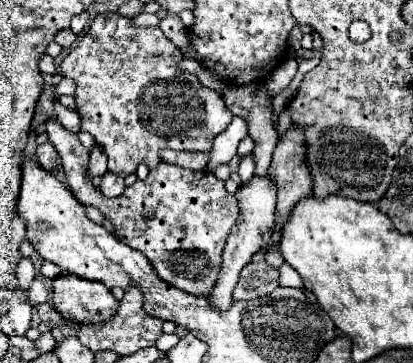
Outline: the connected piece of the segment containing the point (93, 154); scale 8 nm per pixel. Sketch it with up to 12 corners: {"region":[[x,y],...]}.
{"region":[[98,144],[90,150],[90,178],[104,176],[106,154]]}

